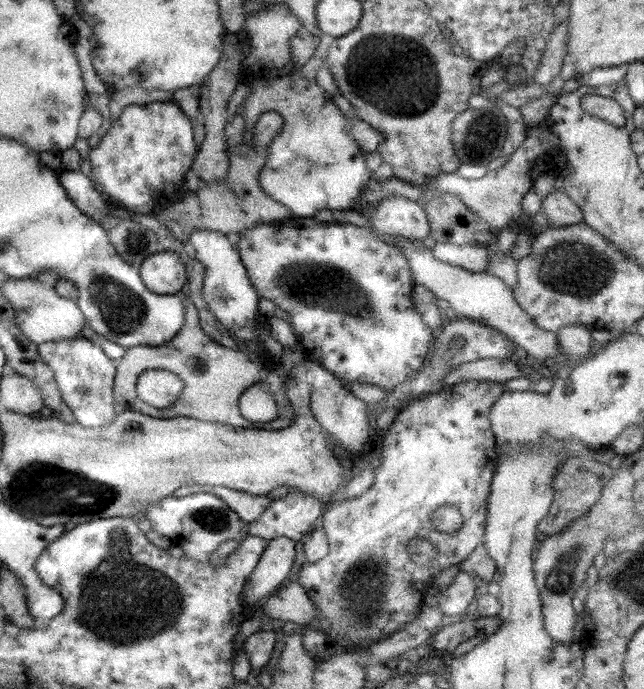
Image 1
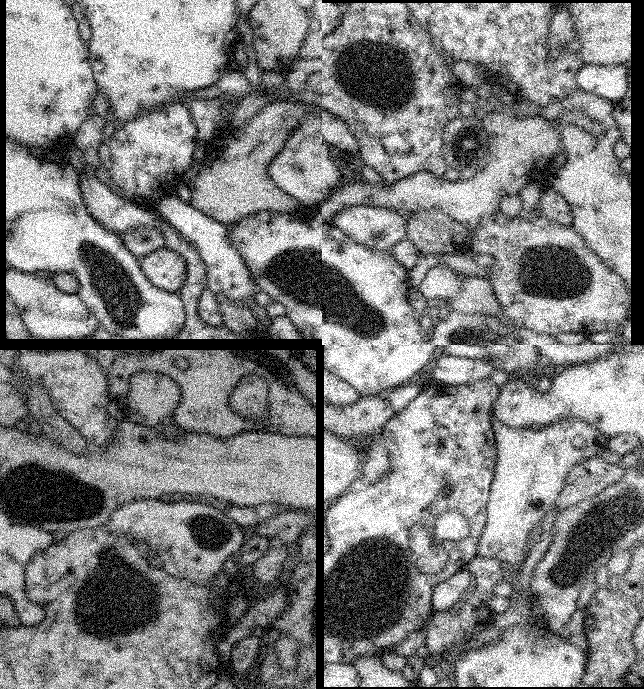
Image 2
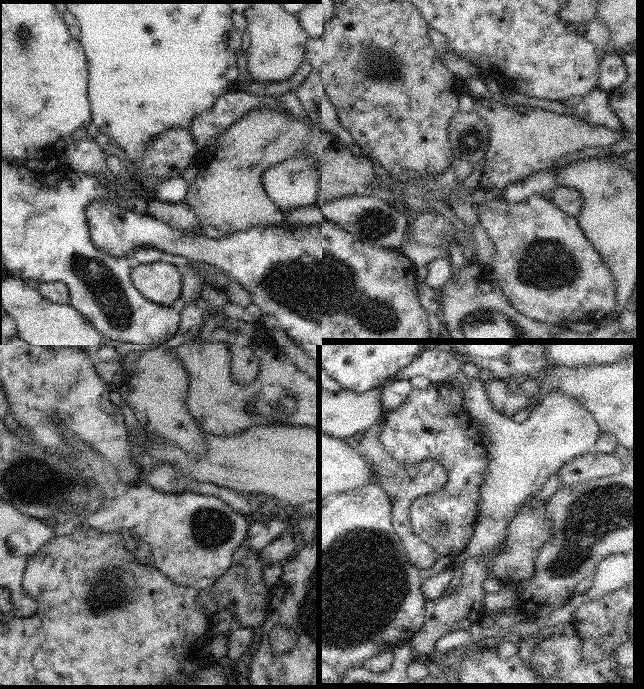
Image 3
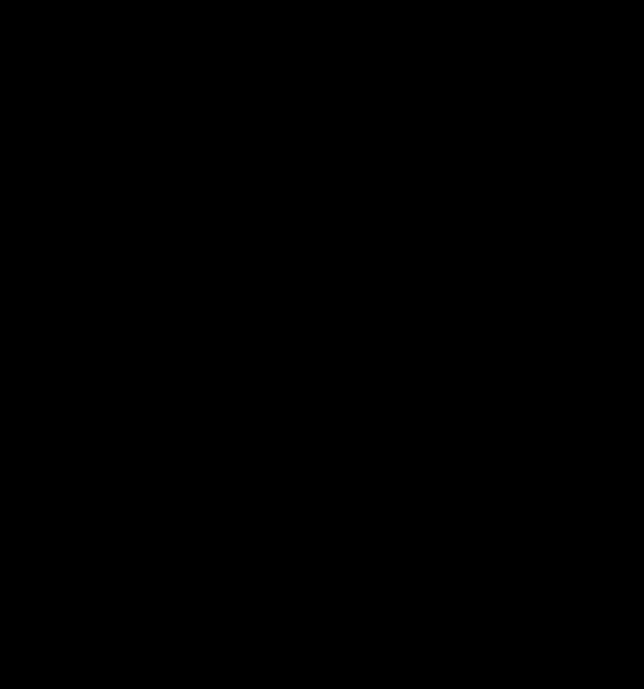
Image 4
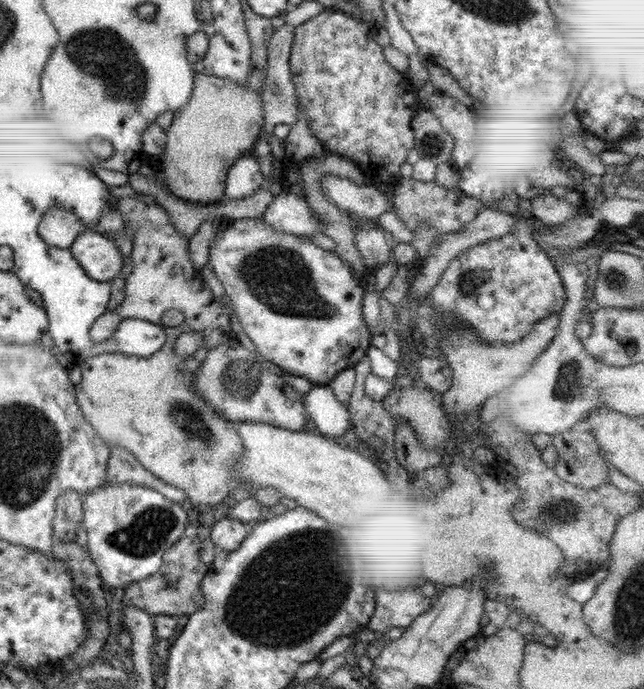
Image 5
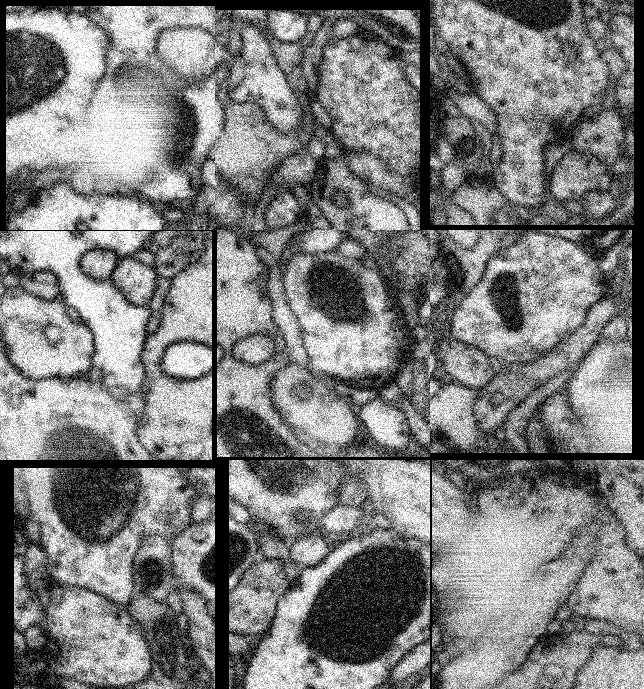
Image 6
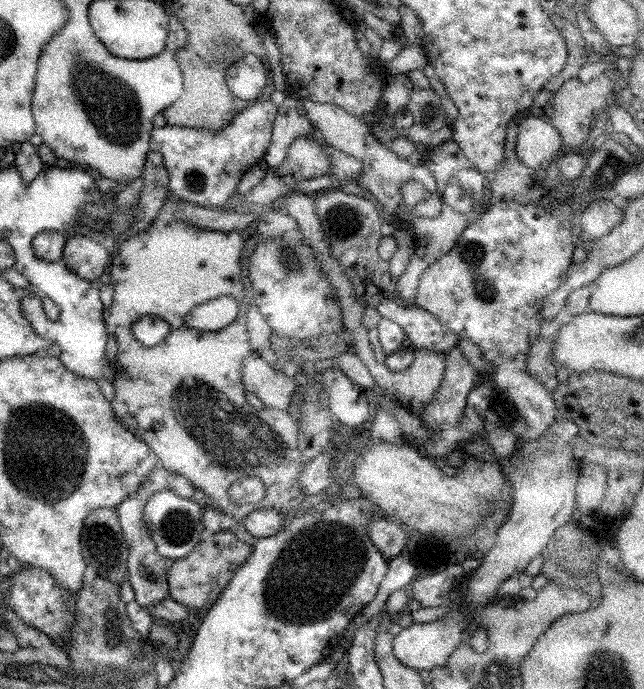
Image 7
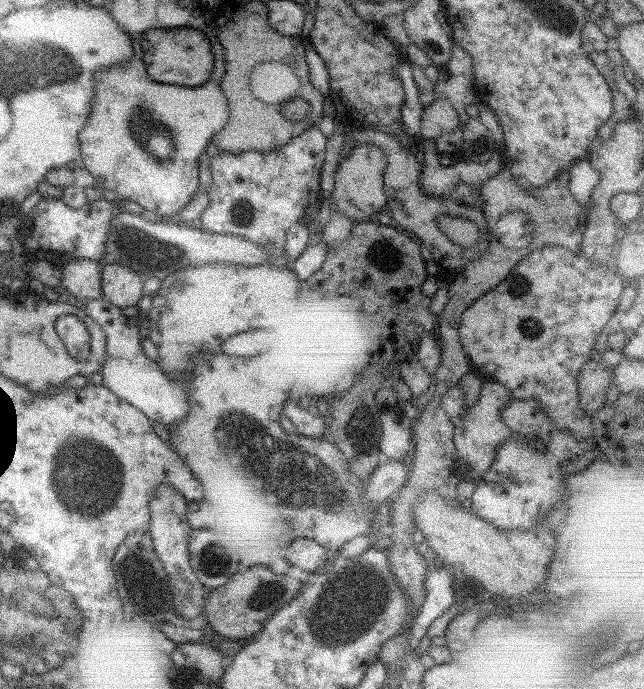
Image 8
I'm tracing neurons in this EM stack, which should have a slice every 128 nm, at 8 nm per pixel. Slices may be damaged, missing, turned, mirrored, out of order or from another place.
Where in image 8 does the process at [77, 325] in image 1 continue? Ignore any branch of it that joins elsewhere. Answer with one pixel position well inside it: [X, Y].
[27, 350]

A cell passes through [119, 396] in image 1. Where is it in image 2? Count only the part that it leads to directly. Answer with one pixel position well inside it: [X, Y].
[206, 386]

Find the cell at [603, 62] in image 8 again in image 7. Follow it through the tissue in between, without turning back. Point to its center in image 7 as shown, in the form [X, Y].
[577, 49]

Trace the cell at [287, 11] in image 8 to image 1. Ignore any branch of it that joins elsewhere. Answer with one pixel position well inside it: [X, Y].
[337, 14]

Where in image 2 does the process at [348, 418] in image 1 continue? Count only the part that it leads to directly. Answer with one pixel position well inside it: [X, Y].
[336, 393]

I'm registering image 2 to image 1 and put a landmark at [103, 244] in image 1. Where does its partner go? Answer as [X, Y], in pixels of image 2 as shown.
[109, 238]

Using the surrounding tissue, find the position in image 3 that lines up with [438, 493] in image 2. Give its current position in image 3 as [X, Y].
[426, 489]

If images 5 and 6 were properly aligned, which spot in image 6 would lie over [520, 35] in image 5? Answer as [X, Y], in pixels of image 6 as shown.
[548, 33]

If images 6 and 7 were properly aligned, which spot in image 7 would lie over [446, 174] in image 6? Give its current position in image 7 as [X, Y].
[408, 143]

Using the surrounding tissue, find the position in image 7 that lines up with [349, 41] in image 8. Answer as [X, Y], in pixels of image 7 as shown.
[296, 9]

